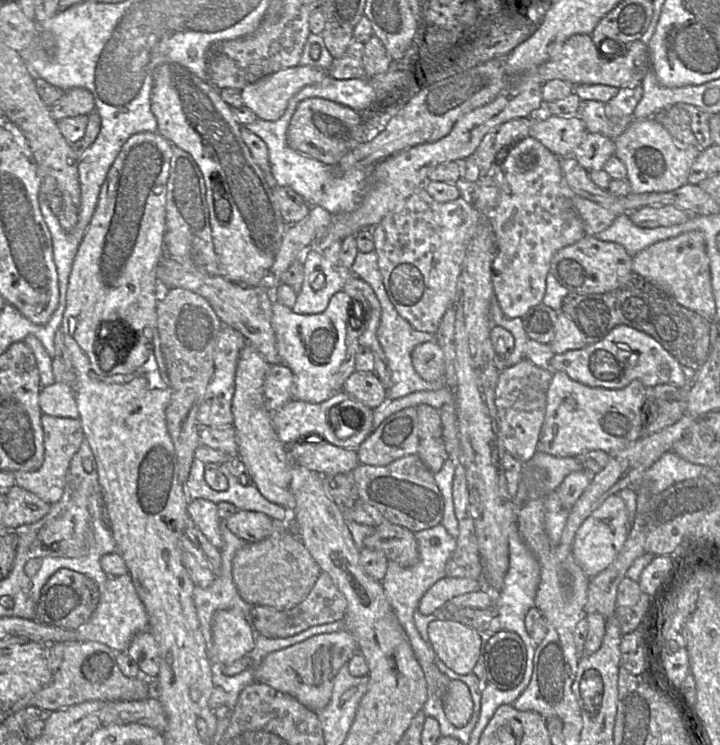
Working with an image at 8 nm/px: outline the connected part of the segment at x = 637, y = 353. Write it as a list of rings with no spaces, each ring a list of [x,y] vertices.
[[[623,324],[614,327],[604,339],[597,343],[588,344],[582,349],[555,354],[550,361],[550,369],[552,371],[563,371],[567,373],[572,380],[586,386],[606,389],[621,389],[633,380],[641,381],[646,387],[653,387],[659,384],[683,386],[686,385],[690,379],[679,361],[656,339],[642,331]]]

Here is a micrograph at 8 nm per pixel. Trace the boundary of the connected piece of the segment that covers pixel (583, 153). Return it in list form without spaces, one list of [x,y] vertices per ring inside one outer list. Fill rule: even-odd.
[[[598,133],[586,135],[573,152],[573,157],[588,172],[603,169],[610,157],[615,155],[615,140]]]

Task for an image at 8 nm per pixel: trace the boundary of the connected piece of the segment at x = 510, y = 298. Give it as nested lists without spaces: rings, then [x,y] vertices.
[[[528,136],[511,147],[505,159],[499,161],[493,164],[490,173],[500,191],[499,203],[490,216],[496,241],[491,278],[494,296],[504,315],[511,319],[522,318],[531,308],[543,302],[546,278],[556,252],[580,241],[586,234],[573,205],[576,195],[563,177],[558,156],[538,140]]]

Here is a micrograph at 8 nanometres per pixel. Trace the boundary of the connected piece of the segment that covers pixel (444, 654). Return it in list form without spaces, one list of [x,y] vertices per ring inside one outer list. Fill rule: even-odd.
[[[435,620],[428,625],[429,642],[450,669],[458,674],[470,674],[481,655],[480,633],[455,620]]]

